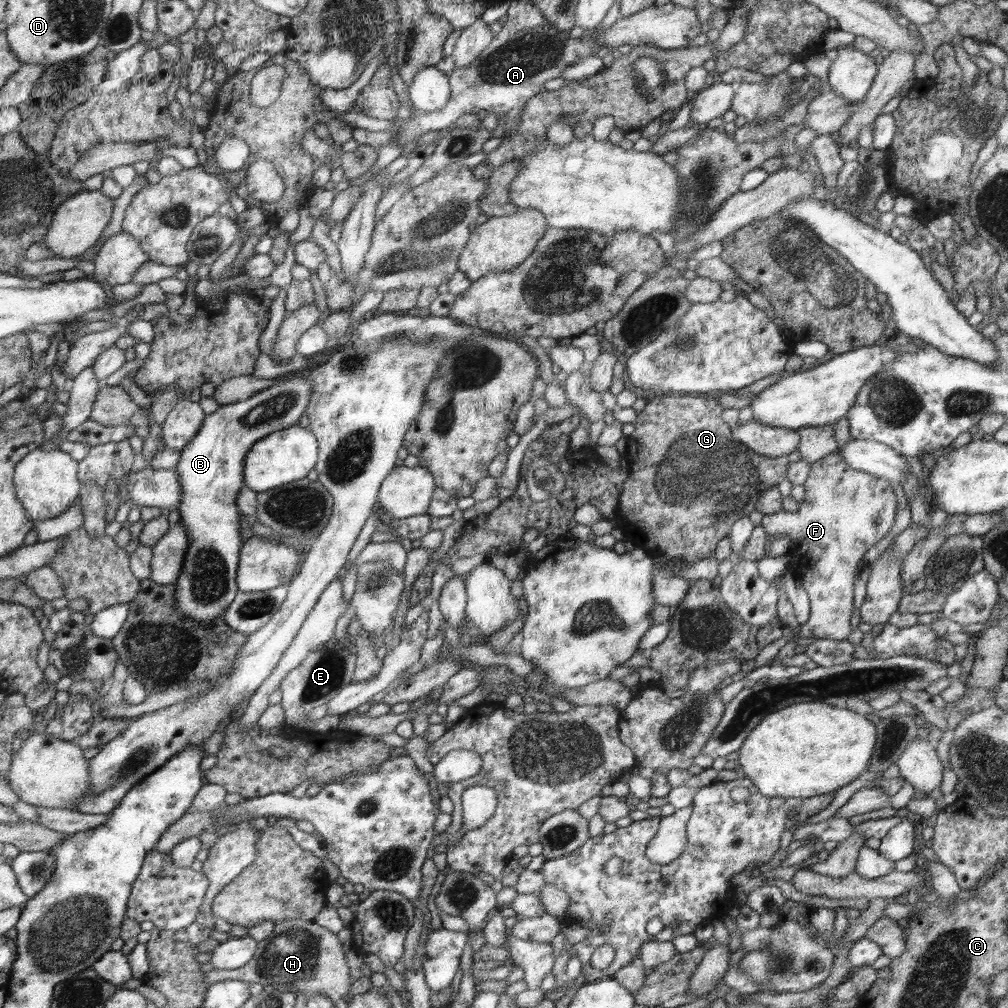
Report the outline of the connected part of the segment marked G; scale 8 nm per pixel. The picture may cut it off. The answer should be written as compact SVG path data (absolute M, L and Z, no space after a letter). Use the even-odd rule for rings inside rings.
M659 394L648 400L645 408L637 414L636 422L634 422L635 430L627 437L624 453L629 468L628 479L624 482L622 491L620 491L618 511L614 516L616 524L618 524L617 528L620 528L624 533L625 541L631 540L636 547L647 549L648 553L658 558L667 555L671 558L684 558L686 562L692 563L704 558L714 557L716 556L716 548L720 546L720 541L731 535L732 527L736 524L736 521L750 515L755 510L760 495L764 494L764 491L768 491L768 488L776 487L787 477L787 470L790 466L787 458L766 458L752 449L744 450L744 446L734 446L732 442L728 442L728 436L732 436L732 434L728 432L728 424L722 422L720 412L722 412L720 403L707 395Z

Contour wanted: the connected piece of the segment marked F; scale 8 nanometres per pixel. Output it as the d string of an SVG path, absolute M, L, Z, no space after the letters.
M839 451L812 463L803 486L805 497L798 511L782 510L762 518L760 525L766 531L764 556L768 556L774 537L790 536L790 548L798 552L800 562L808 564L806 578L801 580L810 599L810 618L800 626L799 636L844 640L852 634L852 596L862 558L894 526L898 498L889 482L852 468Z

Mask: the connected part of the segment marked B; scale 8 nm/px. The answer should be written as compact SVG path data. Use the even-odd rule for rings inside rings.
M307 372L279 378L278 383L272 383L261 393L234 404L220 405L215 412L206 415L198 433L188 441L180 453L180 459L174 468L182 488L182 501L178 505L179 522L188 530L190 544L179 580L175 583L175 604L184 616L188 616L190 620L202 622L204 628L212 628L212 622L229 608L239 592L239 588L236 588L238 580L236 566L239 565L238 554L243 546L242 536L240 536L242 520L236 508L236 496L246 484L243 476L246 471L248 451L251 450L252 444L256 444L258 440L266 438L272 432L298 424L300 416L307 411L311 394L312 383L308 380Z

